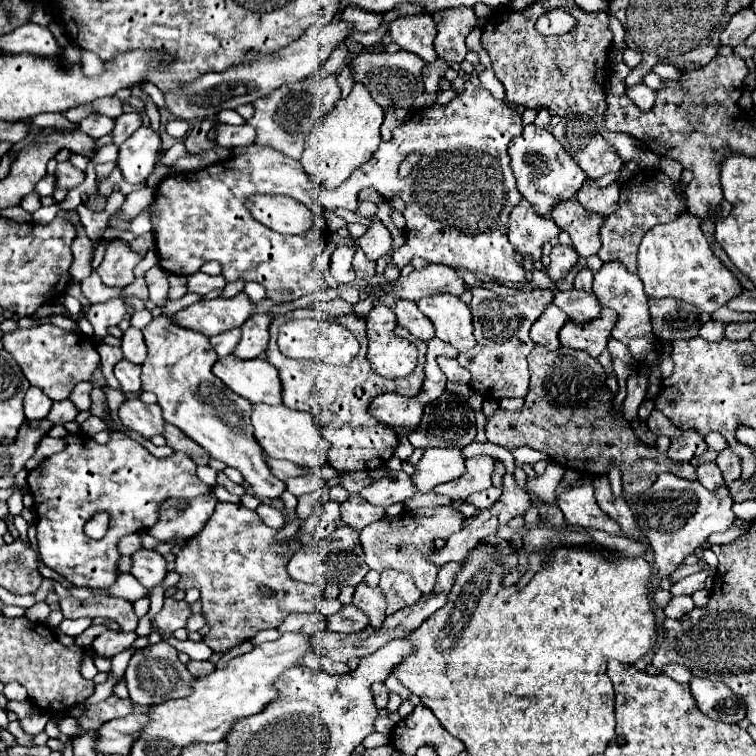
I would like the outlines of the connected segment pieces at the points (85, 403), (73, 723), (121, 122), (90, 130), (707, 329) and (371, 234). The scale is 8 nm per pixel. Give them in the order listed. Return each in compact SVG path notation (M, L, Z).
M87 381L87 383L79 383L77 387L75 387L75 391L71 393L71 401L81 409L81 411L85 411L85 409L89 409L91 407L91 391L93 391L93 383L91 381Z
M65 717L65 719L59 721L59 729L61 729L63 735L67 735L67 737L75 737L75 733L79 731L79 729L77 729L77 727L79 727L77 723L79 723L77 717Z
M136 111L123 113L116 120L114 127L113 143L120 146L127 137L132 135L139 127L142 126L142 114Z
M93 113L93 115L89 115L87 119L83 119L83 133L91 135L91 137L95 137L95 139L107 135L111 129L113 129L113 121L111 121L109 117L105 117L105 115Z
M711 321L707 325L703 325L703 329L699 331L699 335L707 341L719 341L723 339L723 331L725 331L725 323L721 321Z
M375 221L373 227L369 227L363 237L359 237L359 247L373 261L385 255L391 249L391 243L393 243L393 235L381 221Z

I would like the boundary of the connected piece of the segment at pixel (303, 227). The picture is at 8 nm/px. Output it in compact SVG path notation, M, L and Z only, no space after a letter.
M255 195L247 209L259 223L279 233L305 233L313 219L305 205L283 195Z

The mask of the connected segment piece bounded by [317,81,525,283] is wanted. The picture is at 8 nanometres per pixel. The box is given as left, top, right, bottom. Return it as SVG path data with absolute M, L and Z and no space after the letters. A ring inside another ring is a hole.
M471 81L465 83L463 93L459 93L453 101L447 105L431 105L423 107L411 113L411 117L399 125L393 131L393 137L389 141L383 141L373 153L371 161L363 163L336 189L323 189L319 185L317 201L325 209L337 209L345 207L355 212L358 205L358 192L365 187L377 189L385 199L391 199L399 195L407 209L405 209L405 243L399 247L393 255L395 267L403 269L411 263L415 257L423 257L435 263L445 263L451 267L459 267L471 273L483 273L493 279L501 279L507 283L521 283L525 281L525 271L515 263L513 259L513 245L507 239L507 223L511 209L521 201L521 193L517 191L515 177L509 165L507 145L509 141L523 131L521 115L513 111L505 101L497 101L487 89L475 87ZM409 153L421 153L421 165L415 165L415 169L409 173L409 177L399 179L397 167Z

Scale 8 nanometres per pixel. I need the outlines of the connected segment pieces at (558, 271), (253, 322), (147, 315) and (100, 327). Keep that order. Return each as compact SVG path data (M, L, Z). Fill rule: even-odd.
M555 245L551 251L551 263L547 267L547 275L551 279L563 279L575 265L579 263L579 255L573 245Z
M269 313L251 315L241 327L243 337L235 349L235 355L241 359L255 359L261 353L265 353L269 343L269 325L273 319L275 315L269 315Z
M145 309L143 311L133 313L130 318L130 323L134 327L143 329L150 323L152 319L153 317L151 315L151 312Z
M115 297L115 299L101 303L101 305L93 305L87 311L85 317L93 325L97 341L103 341L109 335L109 327L119 325L125 319L127 313L123 313L123 305L125 305L125 301L121 297Z

